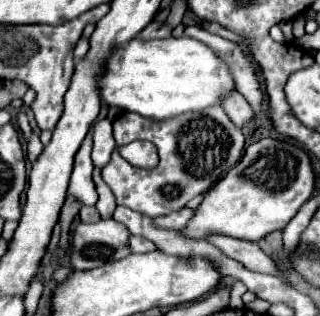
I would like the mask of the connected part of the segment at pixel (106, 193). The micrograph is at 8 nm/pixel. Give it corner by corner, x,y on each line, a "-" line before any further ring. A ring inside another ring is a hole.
99,169
93,171
93,181
95,181
97,193
99,193
99,201
97,201
95,207
99,209
99,213
101,213
103,219
109,219
117,207
114,195
111,193
111,189
101,181
101,171

